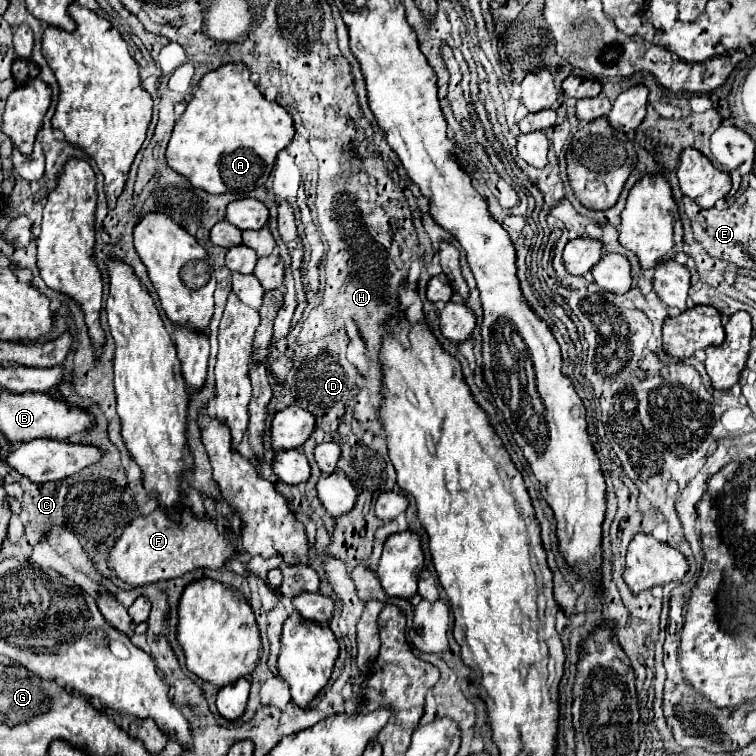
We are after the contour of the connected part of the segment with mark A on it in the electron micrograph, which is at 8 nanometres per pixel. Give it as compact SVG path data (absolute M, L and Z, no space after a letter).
M224 64L208 72L196 86L192 100L174 126L166 162L208 194L246 194L268 180L278 152L292 138L292 116L278 102L270 102L260 94L256 84L250 82L246 64Z

